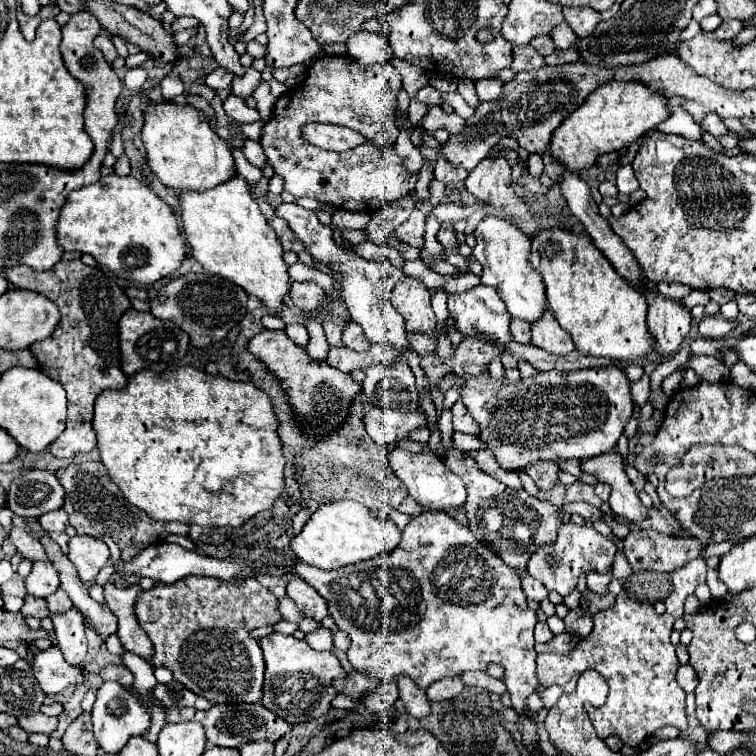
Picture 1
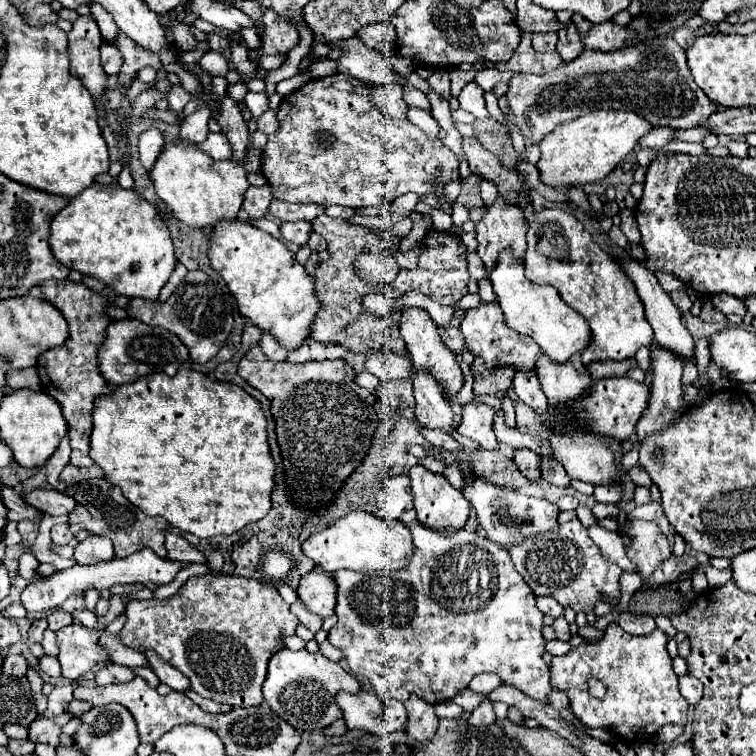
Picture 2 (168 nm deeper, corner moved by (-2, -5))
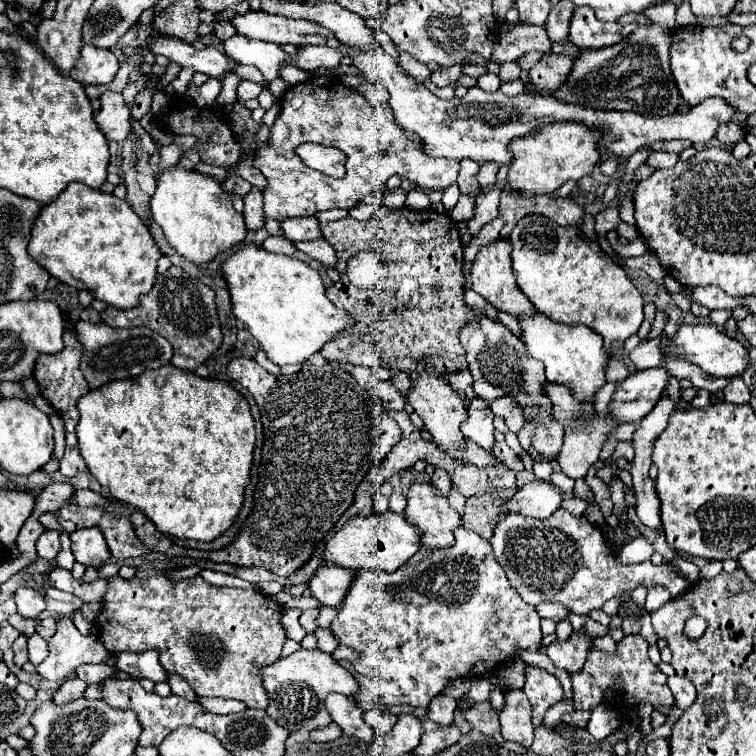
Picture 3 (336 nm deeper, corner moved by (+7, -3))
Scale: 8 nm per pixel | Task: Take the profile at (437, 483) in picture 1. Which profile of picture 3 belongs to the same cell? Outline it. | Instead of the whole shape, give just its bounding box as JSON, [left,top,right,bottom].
[403,481,461,549]

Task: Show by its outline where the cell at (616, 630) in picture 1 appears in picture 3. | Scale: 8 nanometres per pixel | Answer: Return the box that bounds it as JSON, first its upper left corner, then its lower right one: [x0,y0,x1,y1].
[571,635,675,711]

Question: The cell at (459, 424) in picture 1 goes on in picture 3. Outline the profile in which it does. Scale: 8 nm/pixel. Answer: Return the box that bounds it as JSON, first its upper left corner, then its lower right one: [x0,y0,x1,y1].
[461,397,495,451]

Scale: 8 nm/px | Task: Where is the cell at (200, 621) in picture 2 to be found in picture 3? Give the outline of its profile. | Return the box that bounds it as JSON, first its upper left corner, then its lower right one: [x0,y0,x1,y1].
[97,561,285,709]

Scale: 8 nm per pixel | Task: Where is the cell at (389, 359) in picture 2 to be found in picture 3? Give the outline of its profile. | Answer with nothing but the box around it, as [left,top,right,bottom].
[391,371,411,393]

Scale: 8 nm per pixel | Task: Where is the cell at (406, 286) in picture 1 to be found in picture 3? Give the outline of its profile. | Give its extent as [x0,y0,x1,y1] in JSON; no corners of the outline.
[407,367,467,449]

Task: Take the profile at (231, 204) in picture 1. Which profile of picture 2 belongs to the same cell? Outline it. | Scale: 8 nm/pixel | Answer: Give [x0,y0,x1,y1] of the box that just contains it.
[210,221,320,351]

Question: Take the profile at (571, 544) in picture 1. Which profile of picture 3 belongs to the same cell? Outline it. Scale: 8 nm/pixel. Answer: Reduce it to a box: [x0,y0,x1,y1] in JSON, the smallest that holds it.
[489,509,689,615]

